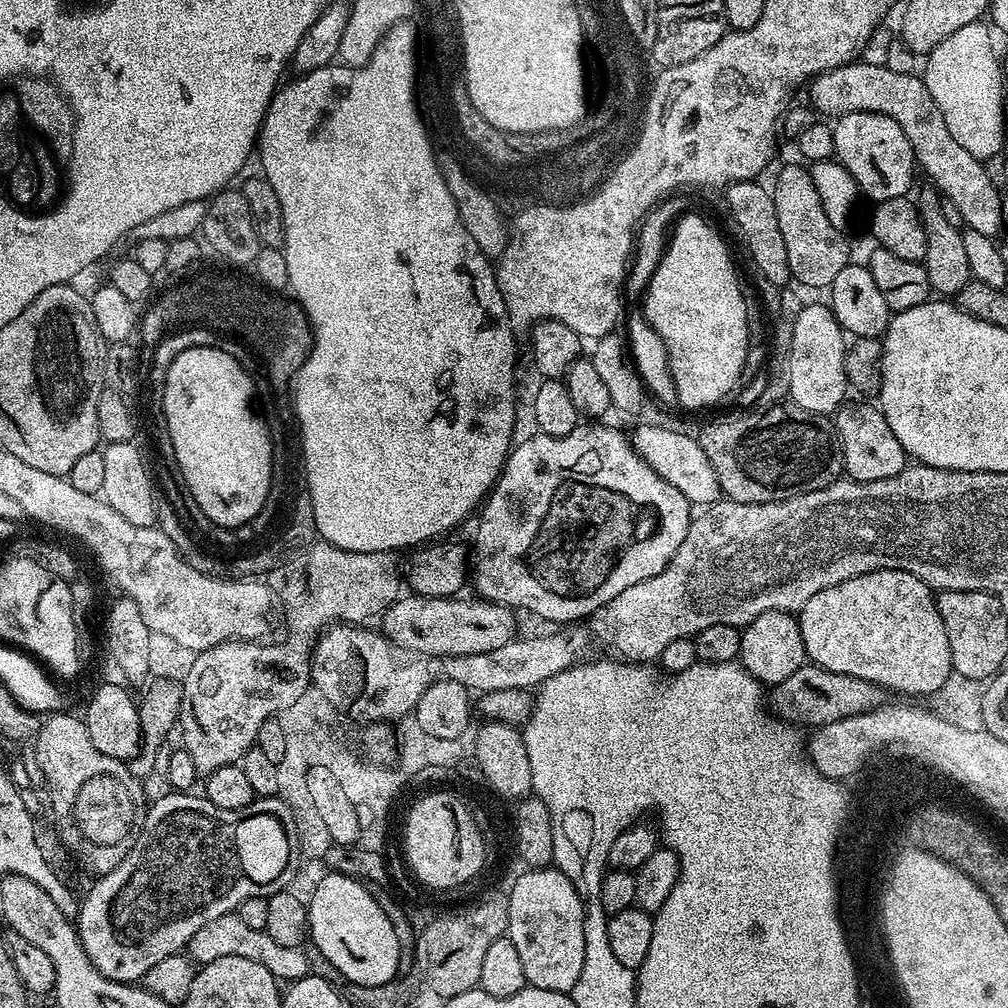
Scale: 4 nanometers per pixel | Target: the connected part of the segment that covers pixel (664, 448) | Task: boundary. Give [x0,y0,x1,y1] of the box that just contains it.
[631,424,721,506]

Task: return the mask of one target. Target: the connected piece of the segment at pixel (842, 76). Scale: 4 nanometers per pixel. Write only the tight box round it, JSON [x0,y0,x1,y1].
[806,62,1006,238]

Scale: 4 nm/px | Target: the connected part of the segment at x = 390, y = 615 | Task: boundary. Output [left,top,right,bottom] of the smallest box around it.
[382,594,518,656]

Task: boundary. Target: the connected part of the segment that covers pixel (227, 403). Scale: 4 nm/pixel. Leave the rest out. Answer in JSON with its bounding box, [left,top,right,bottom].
[164,346,272,529]

